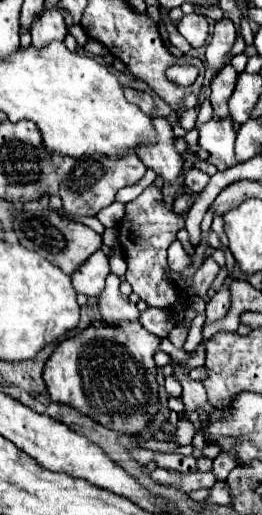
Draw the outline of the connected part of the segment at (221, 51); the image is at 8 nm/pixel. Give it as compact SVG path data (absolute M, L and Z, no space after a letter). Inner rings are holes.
M222 18L214 24L212 40L206 46L206 62L214 70L220 70L226 62L230 62L230 50L236 40L236 28L230 18Z

